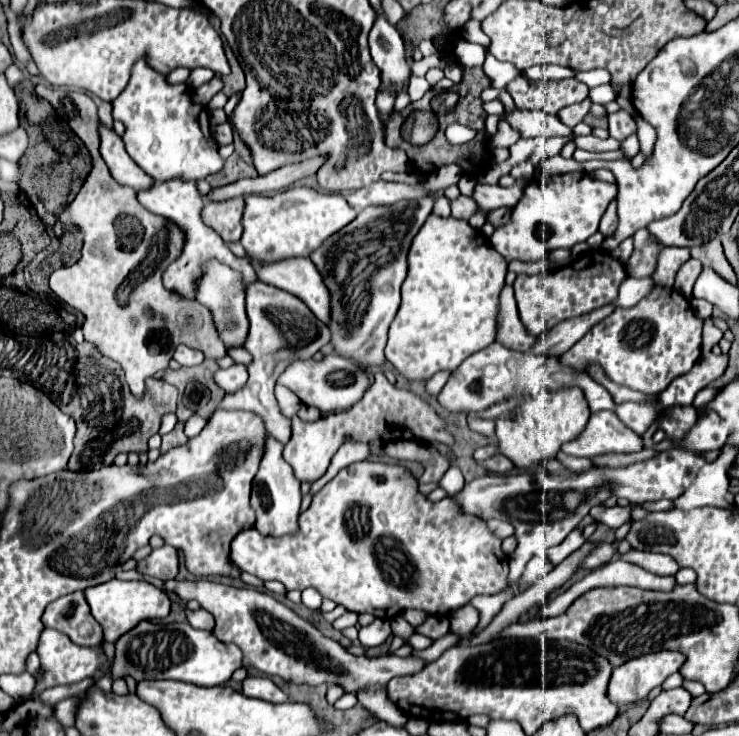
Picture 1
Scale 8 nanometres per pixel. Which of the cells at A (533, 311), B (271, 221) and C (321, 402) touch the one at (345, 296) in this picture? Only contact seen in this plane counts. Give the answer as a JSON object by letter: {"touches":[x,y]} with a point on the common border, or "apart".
{"A":"apart","B":{"touches":[332,234]},"C":{"touches":[352,363]}}

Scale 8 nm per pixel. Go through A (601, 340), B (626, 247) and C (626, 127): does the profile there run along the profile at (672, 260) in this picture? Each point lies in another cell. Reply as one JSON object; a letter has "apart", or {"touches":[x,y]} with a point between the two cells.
{"A":{"touches":[663,285]},"B":"apart","C":"apart"}

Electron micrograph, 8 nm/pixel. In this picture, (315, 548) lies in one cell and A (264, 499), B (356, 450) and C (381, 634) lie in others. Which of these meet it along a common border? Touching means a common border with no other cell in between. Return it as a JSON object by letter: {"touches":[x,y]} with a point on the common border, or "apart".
{"A":{"touches":[278,535]},"B":{"touches":[339,471]},"C":{"touches":[382,618]}}

